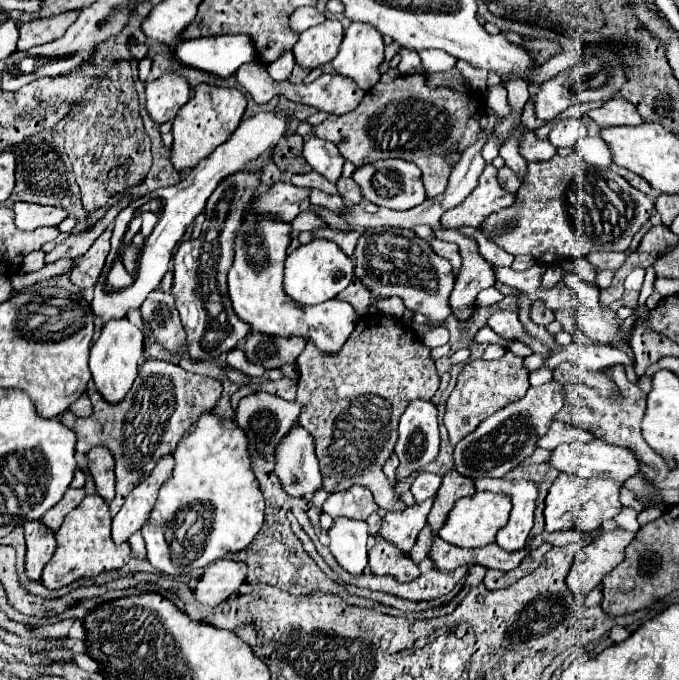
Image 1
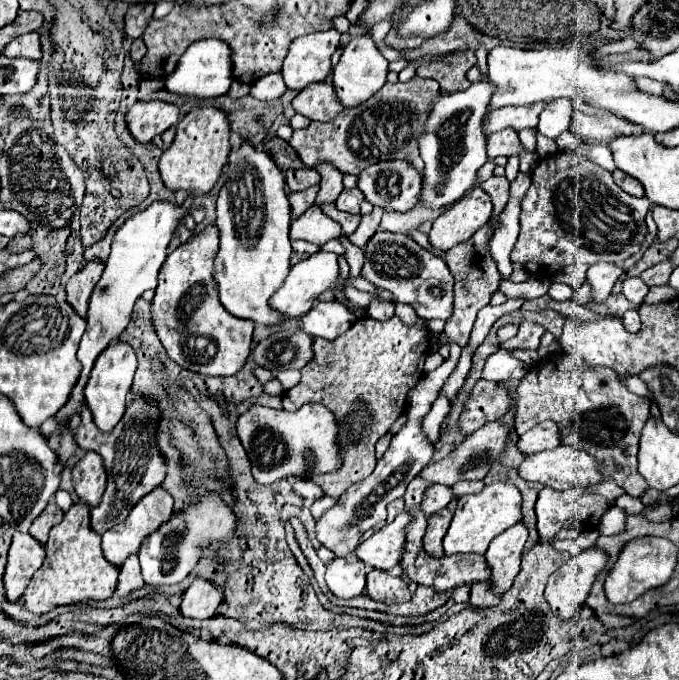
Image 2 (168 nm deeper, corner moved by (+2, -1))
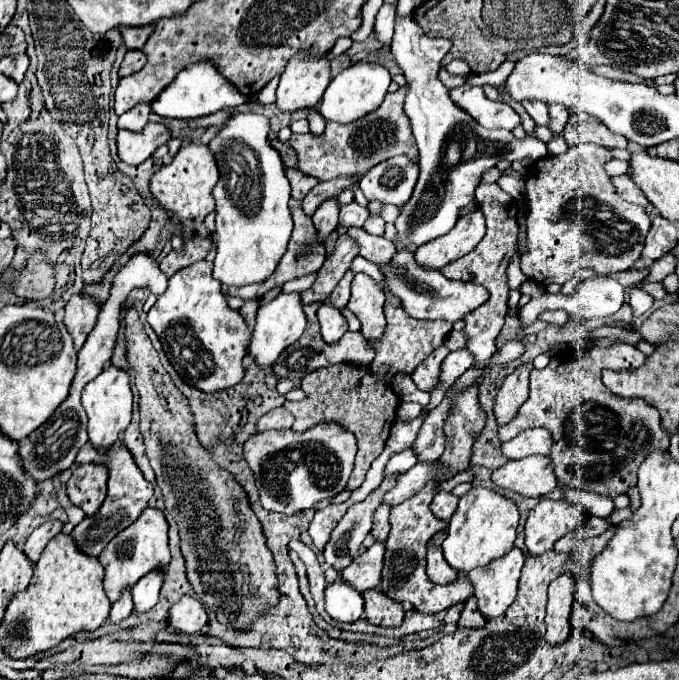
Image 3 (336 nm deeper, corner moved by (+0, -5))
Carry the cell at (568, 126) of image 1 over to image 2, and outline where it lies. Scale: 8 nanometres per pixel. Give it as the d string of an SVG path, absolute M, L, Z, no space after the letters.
M560 98L560 100L550 102L540 114L538 132L546 138L556 140L562 132L570 130L570 124L572 124L572 104L570 100Z

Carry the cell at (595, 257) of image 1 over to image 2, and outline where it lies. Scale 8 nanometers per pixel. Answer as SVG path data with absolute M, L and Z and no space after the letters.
M598 262L592 264L588 270L588 282L592 284L592 300L594 302L604 302L610 296L610 290L614 286L614 282L622 276L622 268L616 264L608 264L608 262Z

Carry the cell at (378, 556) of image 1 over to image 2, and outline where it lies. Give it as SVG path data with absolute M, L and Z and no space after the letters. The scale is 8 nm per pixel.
M378 568L368 572L366 592L376 600L384 600L386 604L404 602L412 596L412 592L408 590L408 582L402 576L396 578L396 576L392 576L384 570L378 570Z

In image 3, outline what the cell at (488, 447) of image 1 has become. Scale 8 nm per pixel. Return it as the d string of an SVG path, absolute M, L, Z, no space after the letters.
M430 462L430 464L416 464L414 468L410 468L406 474L398 476L396 486L392 490L388 490L382 498L382 504L388 506L396 506L402 500L414 496L414 492L418 492L428 480L432 480L436 474L440 474L442 468L438 468L438 462Z

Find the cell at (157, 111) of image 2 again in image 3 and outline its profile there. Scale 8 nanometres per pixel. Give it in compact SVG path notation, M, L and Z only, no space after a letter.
M148 124L142 132L120 130L116 138L118 158L126 164L142 164L146 158L154 154L154 150L170 140L170 132L164 124Z

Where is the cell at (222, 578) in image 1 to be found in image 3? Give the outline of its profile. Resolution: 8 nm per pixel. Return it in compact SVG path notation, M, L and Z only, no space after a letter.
M182 596L170 610L168 610L168 624L176 632L184 634L198 634L208 624L208 614L198 600L192 596Z

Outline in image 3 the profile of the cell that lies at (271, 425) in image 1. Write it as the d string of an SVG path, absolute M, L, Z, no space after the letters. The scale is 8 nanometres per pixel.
M318 424L302 434L292 430L266 430L244 444L244 458L254 472L262 506L286 516L314 508L318 502L332 500L344 492L354 468L354 456L354 434L338 428L338 424Z

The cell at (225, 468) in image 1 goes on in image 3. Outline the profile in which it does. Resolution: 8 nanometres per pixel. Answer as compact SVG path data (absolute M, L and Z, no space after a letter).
M150 572L150 576L138 580L138 584L132 588L132 600L136 612L148 612L158 602L158 592L162 588L164 572Z

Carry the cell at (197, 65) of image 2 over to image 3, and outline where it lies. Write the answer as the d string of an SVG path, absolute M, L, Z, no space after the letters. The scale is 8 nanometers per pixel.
M190 64L190 68L184 68L174 78L174 82L168 88L164 88L162 94L154 100L152 112L162 118L190 120L190 118L214 114L224 108L236 108L244 102L248 102L248 98L242 96L224 76L220 76L220 72L214 72L214 68L210 68L210 64Z

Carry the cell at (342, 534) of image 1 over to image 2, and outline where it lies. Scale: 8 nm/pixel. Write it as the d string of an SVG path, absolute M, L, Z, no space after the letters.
M336 556L332 562L328 562L326 584L340 598L362 594L366 584L366 564L356 556L352 556L350 560Z

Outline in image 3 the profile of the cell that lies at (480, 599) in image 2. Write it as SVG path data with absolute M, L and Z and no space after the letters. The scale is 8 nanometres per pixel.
M470 596L470 600L466 600L464 610L458 618L458 628L482 628L484 624L486 624L486 618L478 612L474 604L474 596Z

